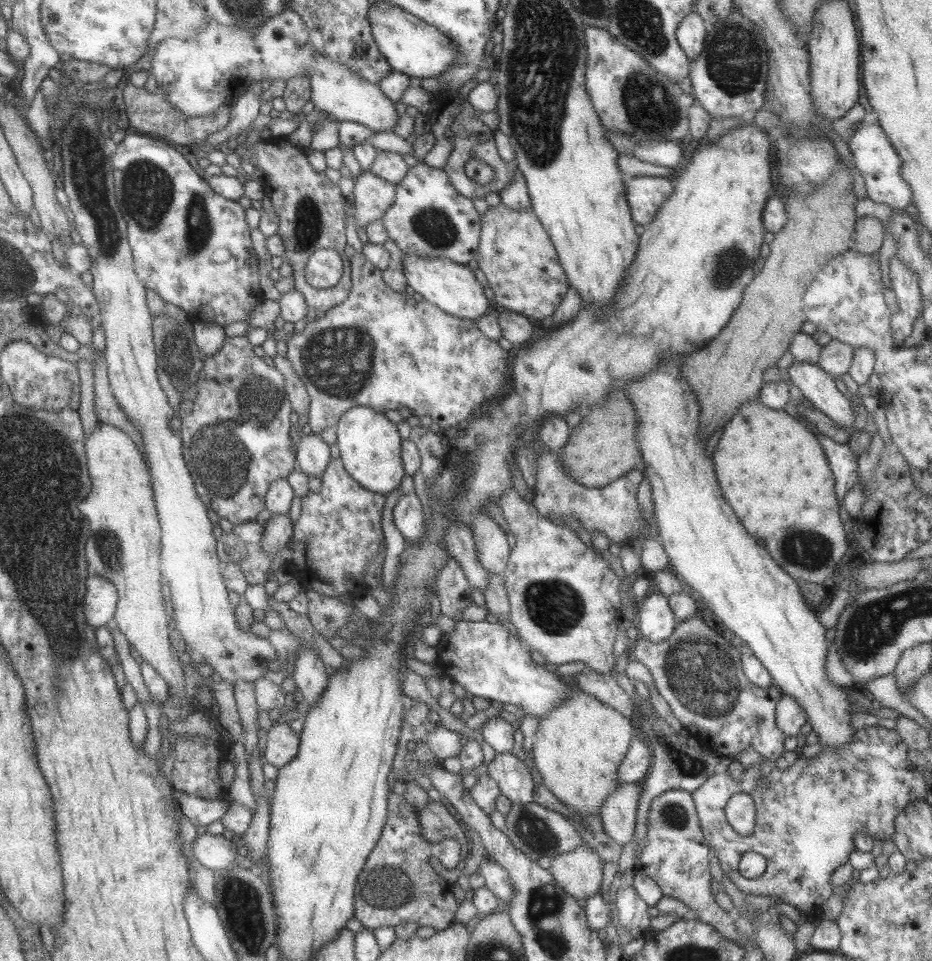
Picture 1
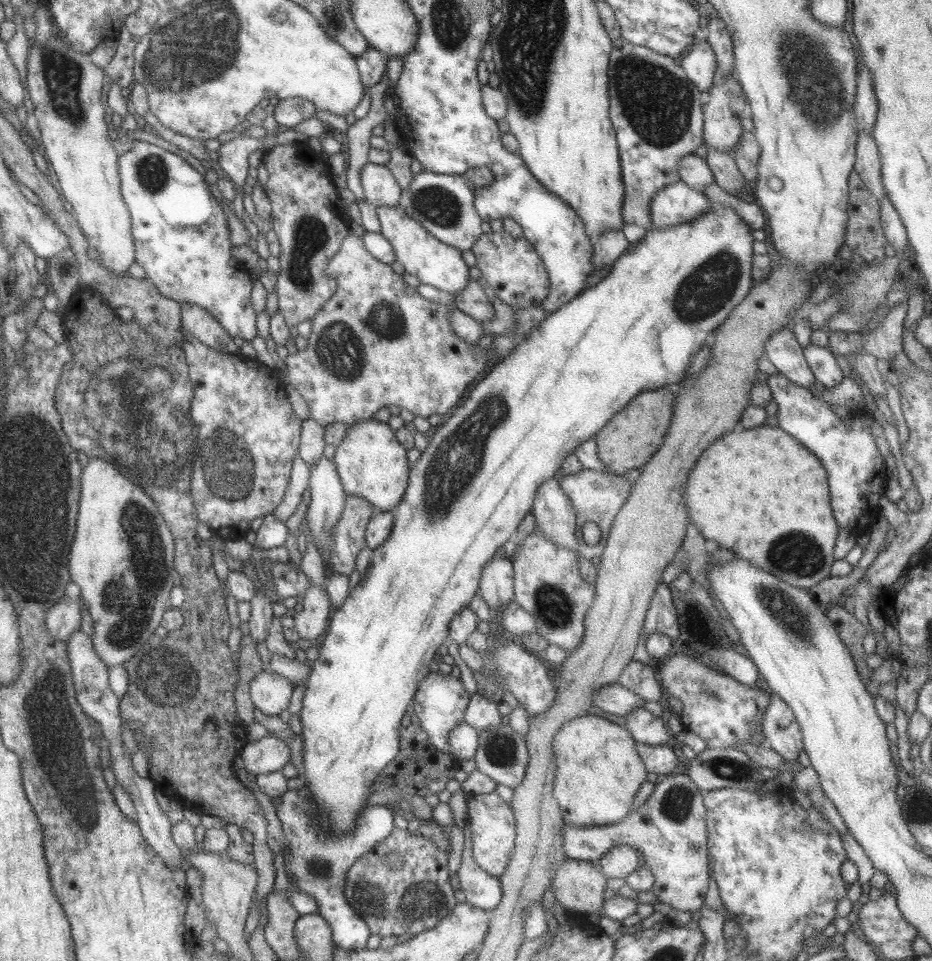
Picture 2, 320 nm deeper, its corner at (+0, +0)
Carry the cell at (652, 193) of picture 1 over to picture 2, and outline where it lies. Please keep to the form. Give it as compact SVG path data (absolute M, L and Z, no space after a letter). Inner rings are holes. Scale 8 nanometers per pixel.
M681 180L673 182L658 190L653 197L650 206L651 229L665 230L685 224L710 208L709 199L702 192L693 190Z

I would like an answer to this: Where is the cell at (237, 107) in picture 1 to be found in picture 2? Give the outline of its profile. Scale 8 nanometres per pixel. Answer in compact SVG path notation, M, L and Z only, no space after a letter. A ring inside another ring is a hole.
M243 134L235 136L229 142L225 142L216 151L219 167L231 179L233 184L243 186L247 178L248 158L253 152L263 150L262 140L243 137Z

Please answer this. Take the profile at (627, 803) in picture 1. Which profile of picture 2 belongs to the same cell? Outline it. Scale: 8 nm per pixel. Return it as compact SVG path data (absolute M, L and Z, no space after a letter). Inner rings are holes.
M626 844L612 846L598 861L598 868L606 879L624 879L639 867L636 850Z

